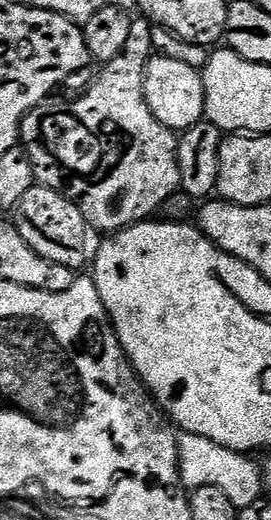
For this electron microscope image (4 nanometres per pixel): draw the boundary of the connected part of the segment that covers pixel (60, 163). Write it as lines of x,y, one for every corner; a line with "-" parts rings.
145,16
135,17
124,52
101,67
102,75
89,83
87,94
79,93
75,102
41,102
35,110
27,112
22,122
20,146
32,160
37,185
68,192
72,204
80,208
95,231
117,232
147,221
180,190
178,138
175,131
152,116
144,96
146,66
153,54
152,23

